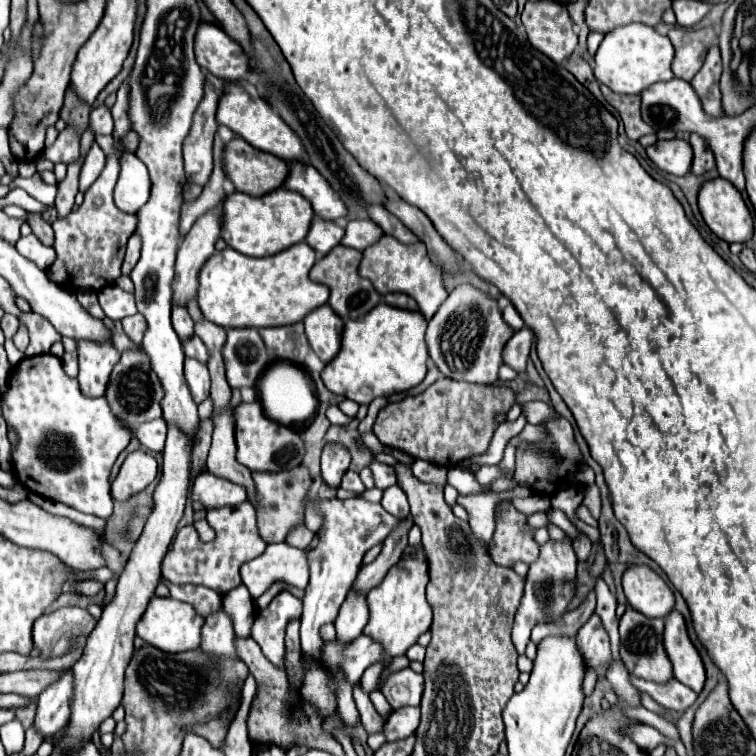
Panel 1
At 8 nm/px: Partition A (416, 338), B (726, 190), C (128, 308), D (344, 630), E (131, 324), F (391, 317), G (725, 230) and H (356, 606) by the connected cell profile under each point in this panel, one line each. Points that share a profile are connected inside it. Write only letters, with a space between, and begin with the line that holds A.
A F
B G
C
D H
E

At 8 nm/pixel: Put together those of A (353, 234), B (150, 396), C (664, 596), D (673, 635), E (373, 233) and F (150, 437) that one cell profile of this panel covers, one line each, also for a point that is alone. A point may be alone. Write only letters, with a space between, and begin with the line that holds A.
A E
B
C
D
F

